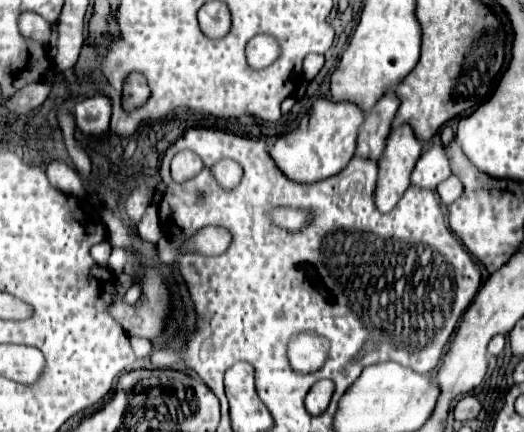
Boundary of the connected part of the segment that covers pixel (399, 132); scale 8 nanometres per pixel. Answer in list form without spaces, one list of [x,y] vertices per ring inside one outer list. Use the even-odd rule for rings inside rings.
[[[400,126],[390,132],[378,162],[380,182],[376,182],[376,208],[382,214],[390,212],[410,186],[410,174],[420,152],[422,144],[416,140],[410,126]]]

